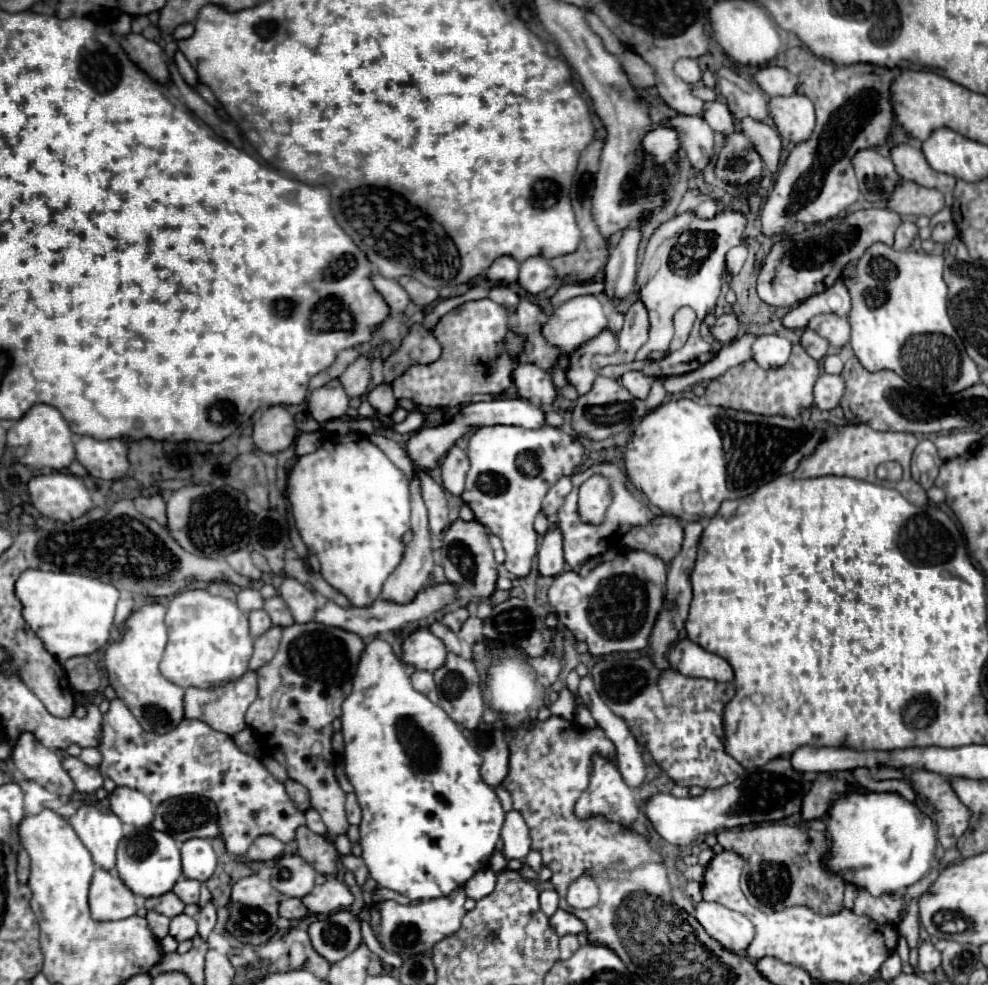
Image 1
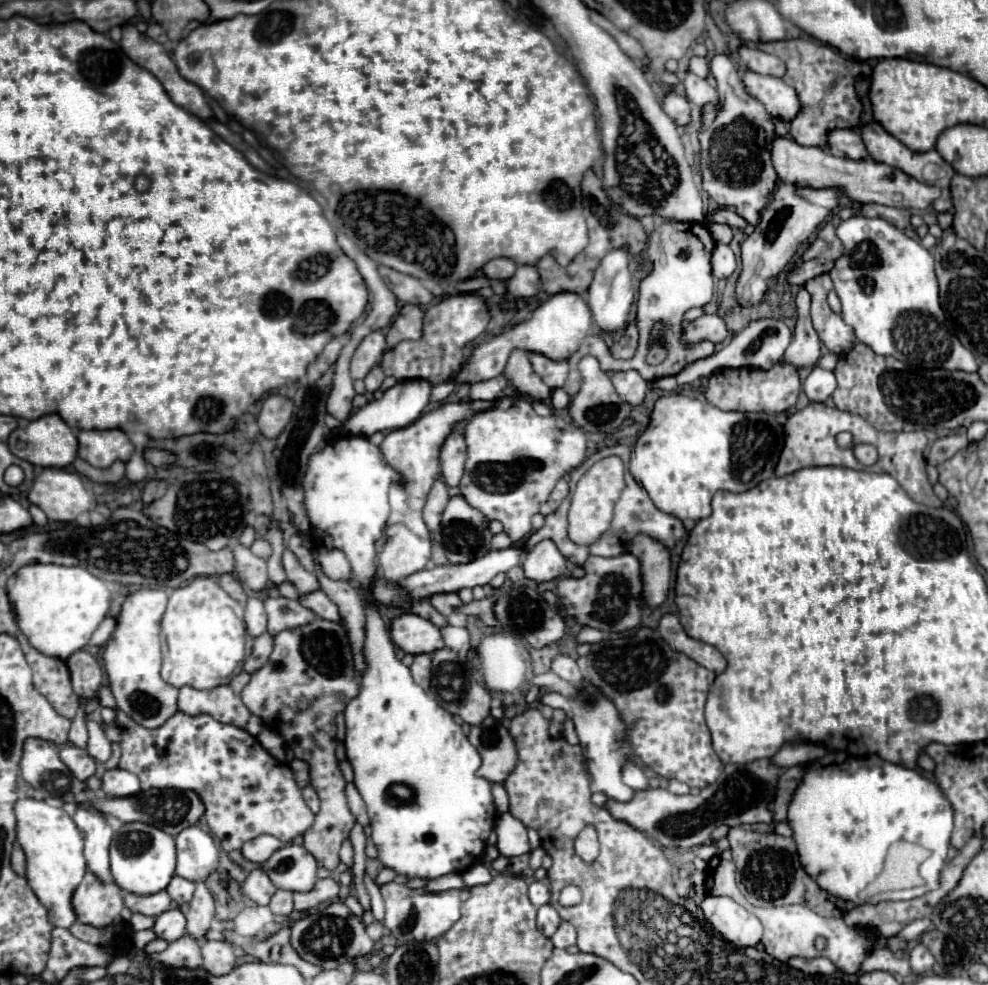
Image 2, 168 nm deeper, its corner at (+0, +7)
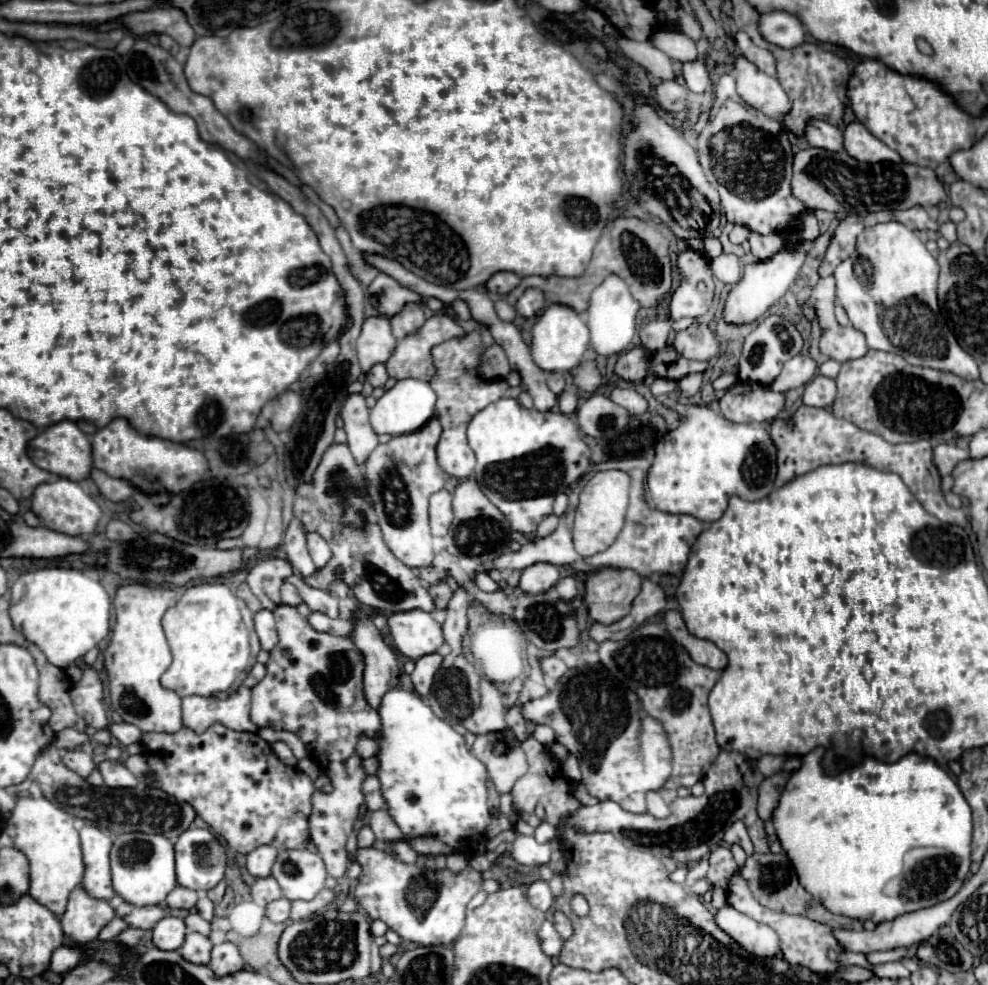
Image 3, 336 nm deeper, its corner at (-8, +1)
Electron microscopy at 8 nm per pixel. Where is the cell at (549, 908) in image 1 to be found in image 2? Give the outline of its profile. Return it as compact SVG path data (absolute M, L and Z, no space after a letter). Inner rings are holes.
M534 881L534 883L530 885L528 895L530 895L530 901L532 901L536 907L542 907L542 905L550 903L550 889L548 889L548 885L544 885L542 881Z

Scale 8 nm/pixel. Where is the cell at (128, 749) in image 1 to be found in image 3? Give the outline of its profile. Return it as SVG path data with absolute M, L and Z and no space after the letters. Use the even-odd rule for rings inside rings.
M212 725L202 735L182 727L176 733L144 733L142 737L144 755L154 775L154 787L186 801L194 811L226 839L228 847L246 855L260 845L272 845L278 851L304 847L310 833L310 799L314 783L296 767L284 765L272 751L272 747L258 733L238 733L224 725Z

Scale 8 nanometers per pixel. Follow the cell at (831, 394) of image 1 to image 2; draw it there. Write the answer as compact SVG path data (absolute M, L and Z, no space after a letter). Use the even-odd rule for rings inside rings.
M814 367L814 371L804 381L802 389L804 389L804 393L808 395L810 401L822 403L822 401L826 401L834 393L836 377L834 377L832 371L826 371L822 367Z

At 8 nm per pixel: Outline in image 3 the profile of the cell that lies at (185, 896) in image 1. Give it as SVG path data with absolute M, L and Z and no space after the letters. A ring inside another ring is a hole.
M176 887L168 897L166 897L166 905L170 909L192 909L198 901L198 893L192 891L192 889L186 889L186 887Z

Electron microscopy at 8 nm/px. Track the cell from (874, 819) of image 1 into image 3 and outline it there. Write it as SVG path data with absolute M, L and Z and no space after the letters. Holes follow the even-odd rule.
M812 749L810 753L806 753L804 757L802 757L802 765L790 775L790 779L788 779L788 783L784 785L784 791L780 793L780 803L776 805L776 811L772 811L772 823L774 823L774 829L776 829L776 835L778 835L778 841L780 841L780 845L782 845L782 851L788 855L788 859L792 859L792 865L796 867L796 875L800 875L800 885L814 897L814 899L820 899L820 903L824 903L824 907L828 909L828 911L832 911L832 913L836 913L836 915L848 915L850 919L858 919L858 921L874 921L876 925L878 923L884 923L884 921L892 921L892 919L896 919L896 917L900 917L900 915L904 915L904 913L912 913L912 911L918 911L918 909L926 909L926 907L932 907L932 905L936 905L936 903L940 903L942 901L942 891L944 891L944 887L948 887L948 891L944 891L944 901L946 899L950 899L952 895L956 895L958 893L958 889L962 887L962 883L964 883L964 879L966 879L966 875L968 875L968 871L970 871L970 851L972 851L972 811L970 811L970 807L968 807L968 803L966 803L966 799L964 799L964 795L962 795L962 791L960 791L960 787L958 787L958 783L952 779L952 775L948 773L948 771L944 771L934 759L928 759L926 755L920 755L920 753L906 753L902 759L898 759L896 763L882 763L882 761L876 761L876 759L872 759L872 757L868 757L868 759L864 759L858 767L852 767L852 769L848 769L848 771L842 771L842 773L838 773L838 775L824 775L822 773L822 767L820 767L820 757L822 757L822 753L824 753L824 749ZM956 859L958 859L958 865L960 865L960 877L956 877L956 879L952 879L952 871L956 871Z

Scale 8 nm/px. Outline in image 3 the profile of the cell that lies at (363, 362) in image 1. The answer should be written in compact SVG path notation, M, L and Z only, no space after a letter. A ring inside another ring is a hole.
M382 315L368 317L356 341L356 351L362 371L366 373L372 365L386 363L394 347L396 347L396 339L390 331L390 321Z

